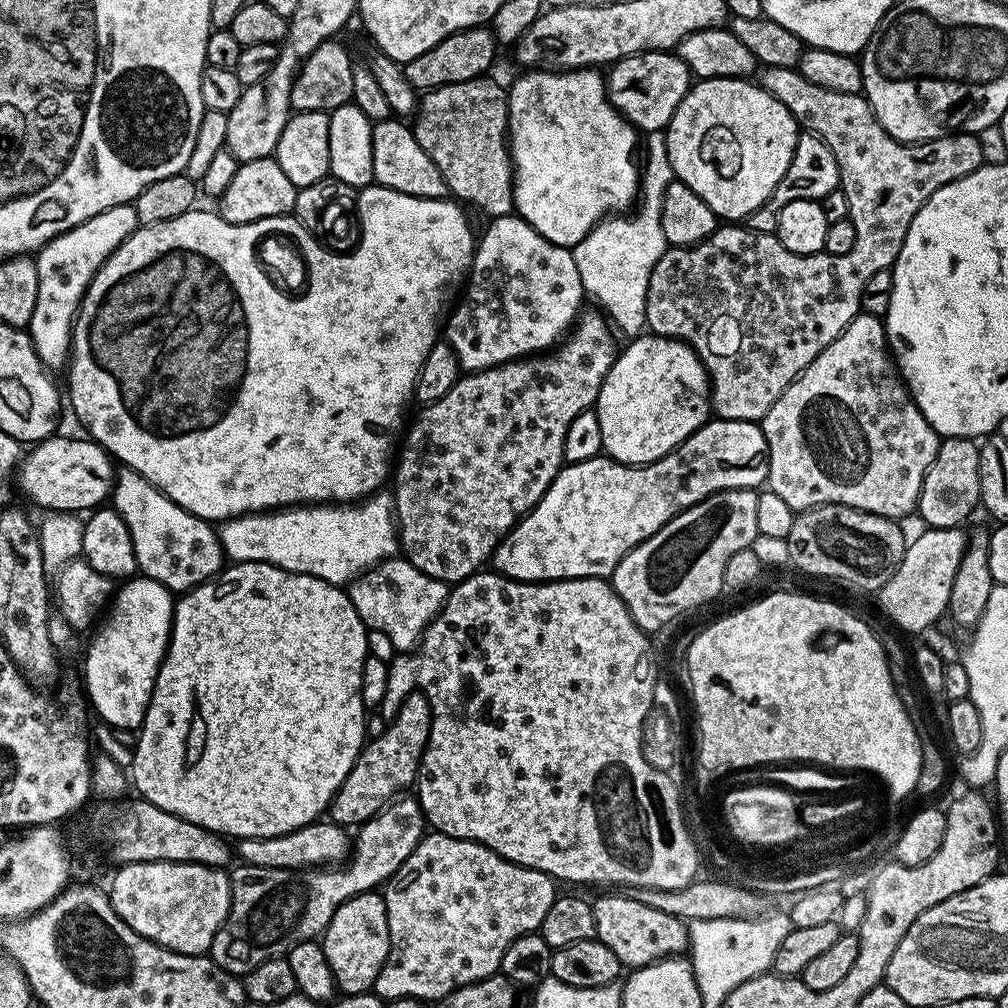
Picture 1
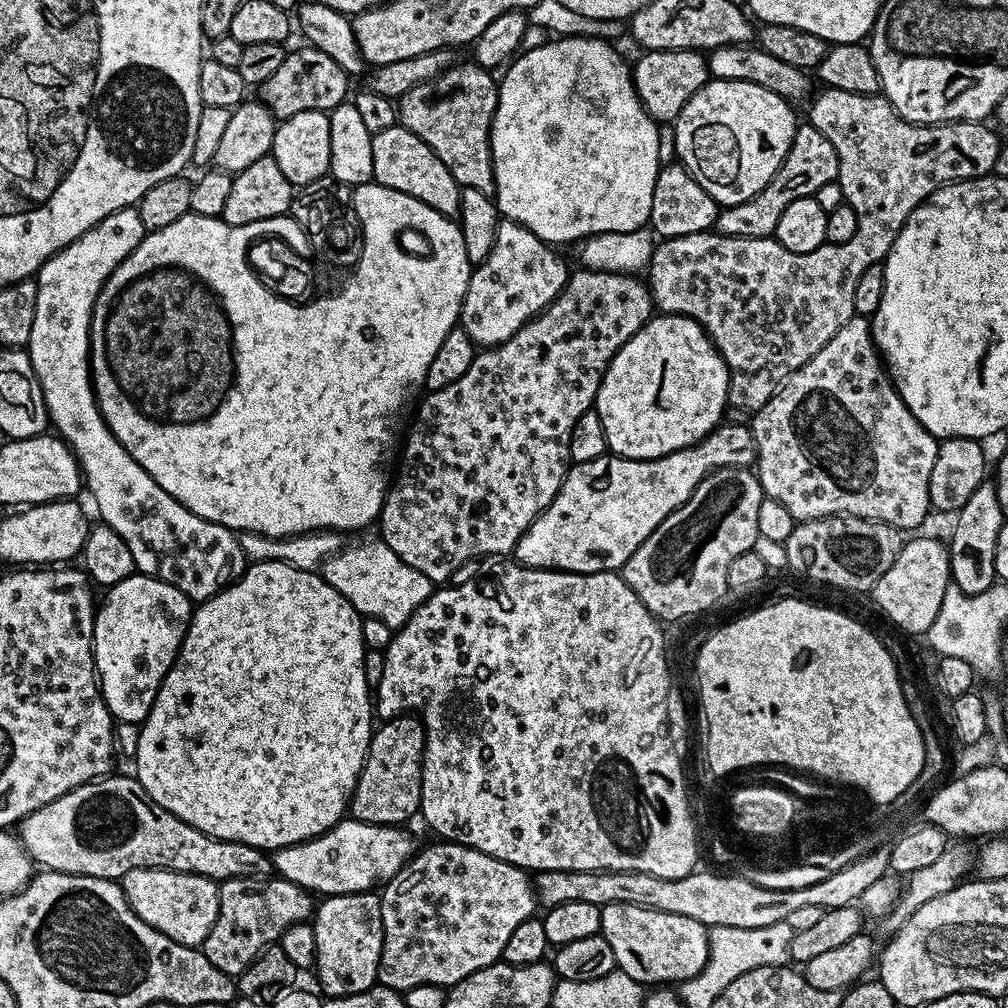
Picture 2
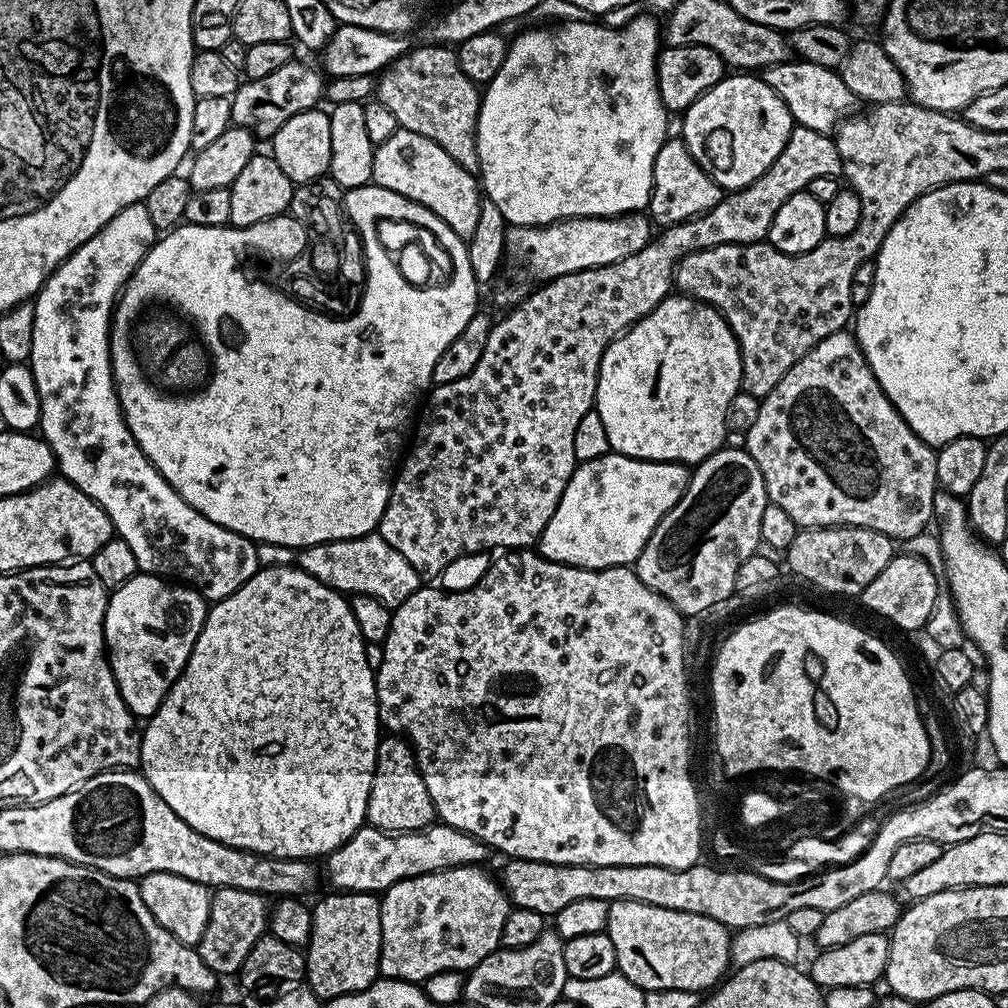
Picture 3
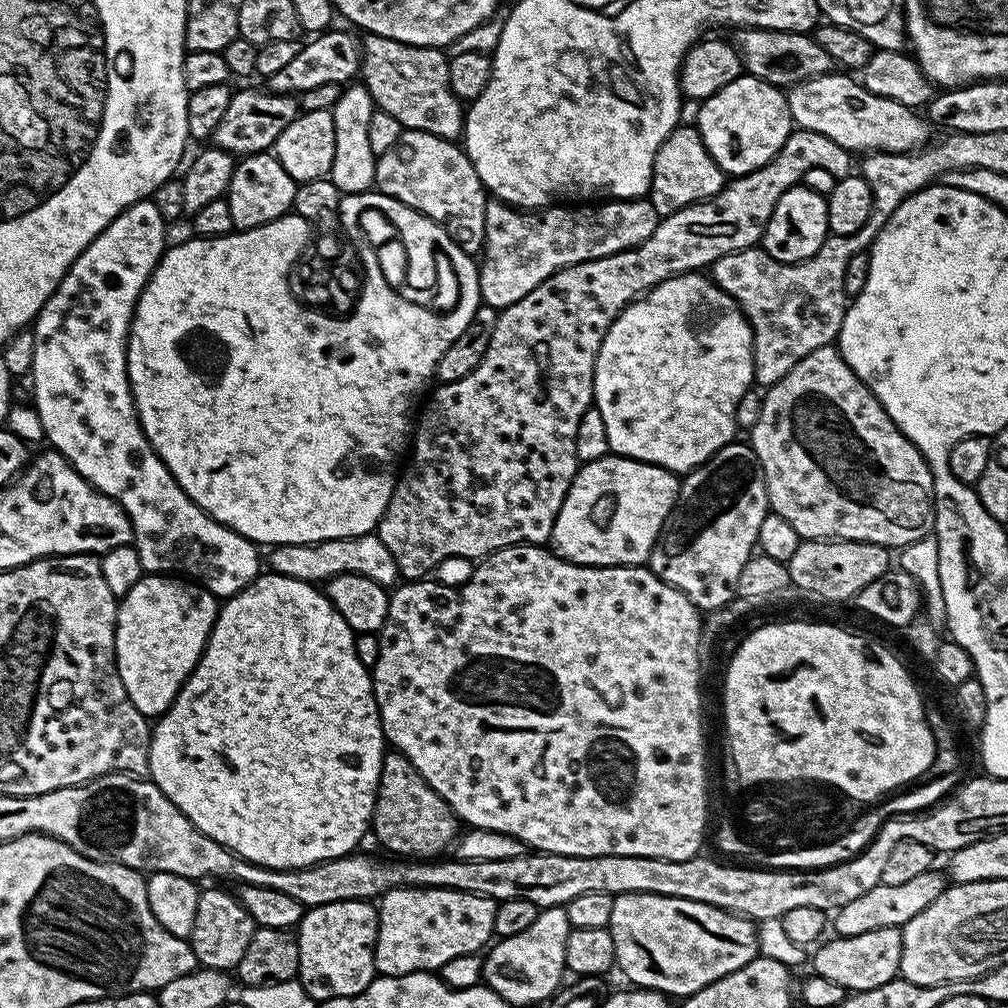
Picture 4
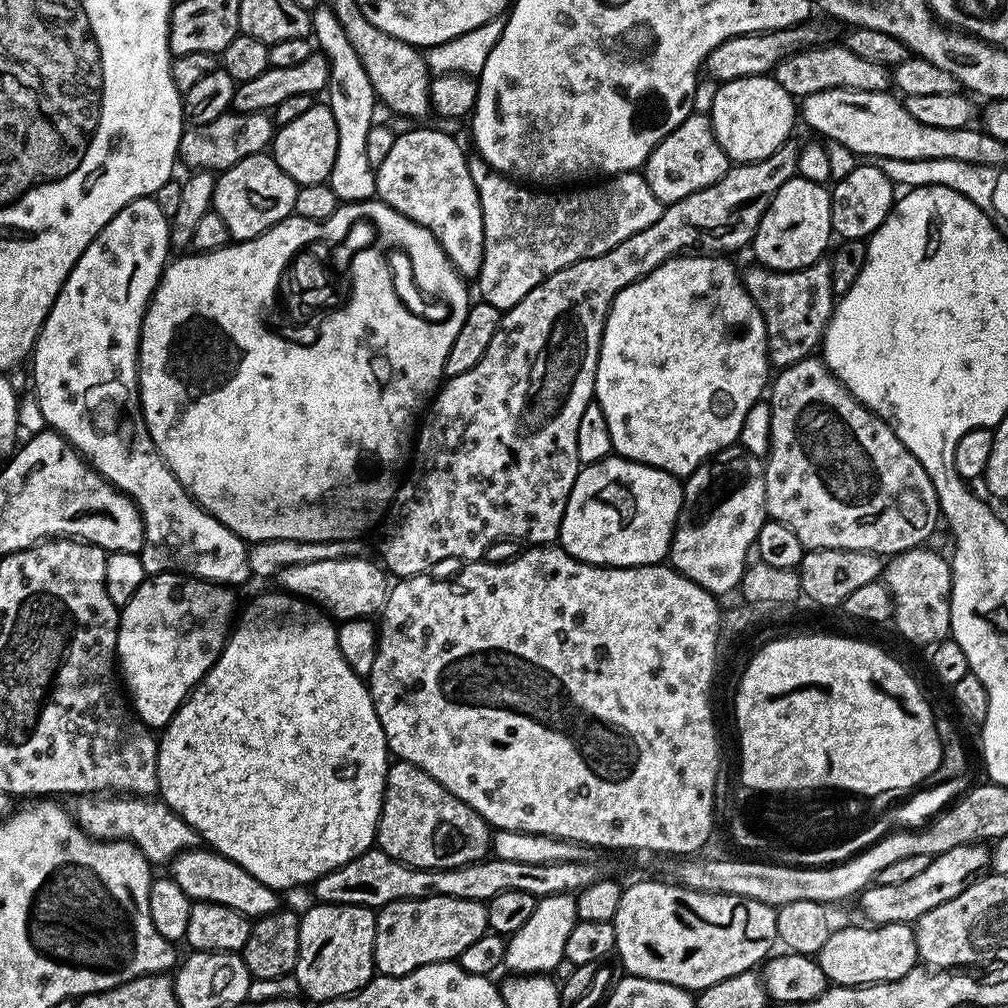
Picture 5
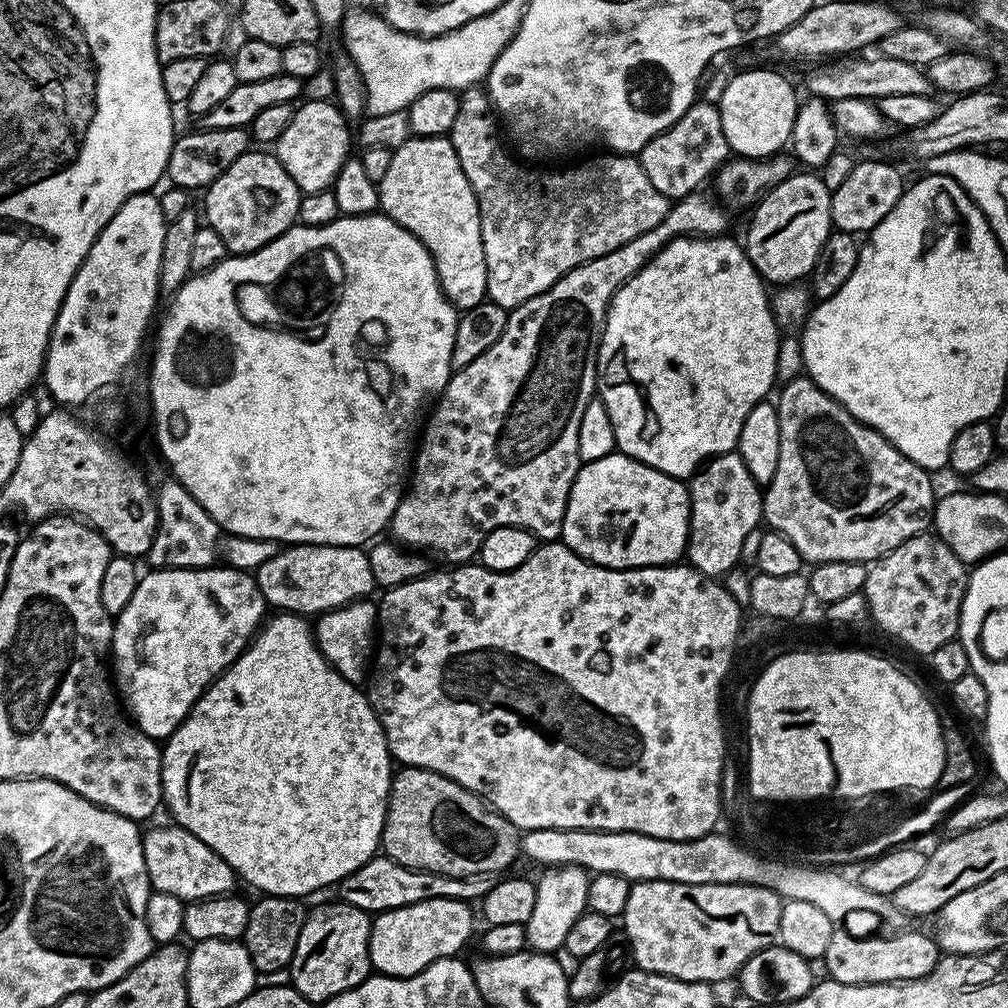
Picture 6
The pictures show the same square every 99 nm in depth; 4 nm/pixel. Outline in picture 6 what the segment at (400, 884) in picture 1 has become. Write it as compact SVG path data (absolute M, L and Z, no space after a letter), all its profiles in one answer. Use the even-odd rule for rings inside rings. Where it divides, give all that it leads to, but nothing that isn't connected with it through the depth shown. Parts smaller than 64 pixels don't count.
M430 898L375 913L368 939L371 967L382 976L413 976L436 960L459 957L476 928L472 908L471 903L463 900Z

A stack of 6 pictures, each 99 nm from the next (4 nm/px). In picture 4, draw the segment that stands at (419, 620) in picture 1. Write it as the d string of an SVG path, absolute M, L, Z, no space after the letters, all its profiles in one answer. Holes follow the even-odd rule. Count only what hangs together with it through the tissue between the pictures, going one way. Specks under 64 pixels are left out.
M376 534L334 538L317 544L277 544L269 552L272 553L266 556L266 564L271 571L286 578L298 578L307 584L319 585L338 574L349 572L362 574L362 578L370 578L383 588L391 589L400 576L398 566L394 562L394 554L386 550L386 542L382 542Z

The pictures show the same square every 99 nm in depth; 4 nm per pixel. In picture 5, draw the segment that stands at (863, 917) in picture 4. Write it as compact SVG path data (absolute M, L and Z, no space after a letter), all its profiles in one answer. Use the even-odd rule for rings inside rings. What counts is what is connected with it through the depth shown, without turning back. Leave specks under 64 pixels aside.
M987 843L954 846L954 850L946 850L946 854L933 856L930 866L926 866L922 874L909 878L907 882L897 882L894 886L873 883L860 893L858 903L869 925L912 924L920 920L922 914L934 910L934 906L942 906L942 902L950 902L950 898L962 894L962 890L966 890L989 864L990 848Z

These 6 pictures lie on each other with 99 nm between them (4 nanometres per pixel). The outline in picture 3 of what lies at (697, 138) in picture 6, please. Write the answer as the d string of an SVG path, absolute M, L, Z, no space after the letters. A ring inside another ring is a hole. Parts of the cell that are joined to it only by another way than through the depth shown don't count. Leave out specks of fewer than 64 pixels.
M668 138L658 150L658 158L654 158L654 170L652 171L652 197L648 199L646 209L653 225L667 226L681 224L690 218L709 212L714 206L718 206L722 190L698 166L698 162L690 154L683 139Z

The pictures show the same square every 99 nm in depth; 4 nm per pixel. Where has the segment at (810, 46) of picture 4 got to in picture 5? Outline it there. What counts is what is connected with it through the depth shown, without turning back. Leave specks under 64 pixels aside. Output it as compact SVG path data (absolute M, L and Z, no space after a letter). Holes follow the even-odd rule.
M821 42L810 48L790 54L774 70L774 79L782 90L786 90L793 98L803 98L810 94L818 94L818 90L862 90L863 92L887 92L890 88L889 69L878 66L874 62L862 62L858 54L853 54L842 42L828 44Z

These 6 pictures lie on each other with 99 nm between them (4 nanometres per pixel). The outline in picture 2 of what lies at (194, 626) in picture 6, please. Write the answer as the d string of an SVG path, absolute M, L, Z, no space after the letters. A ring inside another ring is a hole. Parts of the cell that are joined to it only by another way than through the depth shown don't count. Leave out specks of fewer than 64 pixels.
M133 574L107 589L104 605L99 605L92 635L92 657L96 663L96 678L100 682L100 693L110 710L113 721L139 726L150 714L160 684L166 678L170 666L176 661L188 623L192 621L193 601L182 590L160 580L157 576Z

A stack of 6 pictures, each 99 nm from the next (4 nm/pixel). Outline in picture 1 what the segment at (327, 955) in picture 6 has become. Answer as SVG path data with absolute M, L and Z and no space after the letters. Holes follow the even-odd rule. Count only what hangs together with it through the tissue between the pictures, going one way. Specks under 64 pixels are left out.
M373 890L363 892L338 906L322 933L326 962L330 962L336 987L344 996L358 996L373 987L388 957L390 934L386 922L383 895Z

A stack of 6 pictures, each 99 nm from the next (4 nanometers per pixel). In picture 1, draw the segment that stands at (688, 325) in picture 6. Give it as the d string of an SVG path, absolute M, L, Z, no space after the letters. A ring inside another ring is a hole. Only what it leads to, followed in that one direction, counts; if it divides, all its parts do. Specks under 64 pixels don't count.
M641 334L631 341L628 349L621 351L617 355L616 361L610 366L606 378L602 382L602 390L598 390L598 398L594 405L594 411L598 418L598 426L602 426L602 449L611 459L620 464L653 464L654 461L662 459L672 452L682 441L690 438L690 434L697 432L703 424L707 424L710 419L710 385L708 382L708 372L704 369L703 362L698 358L698 354L689 344L682 340L674 340L671 336L657 336L655 334Z

